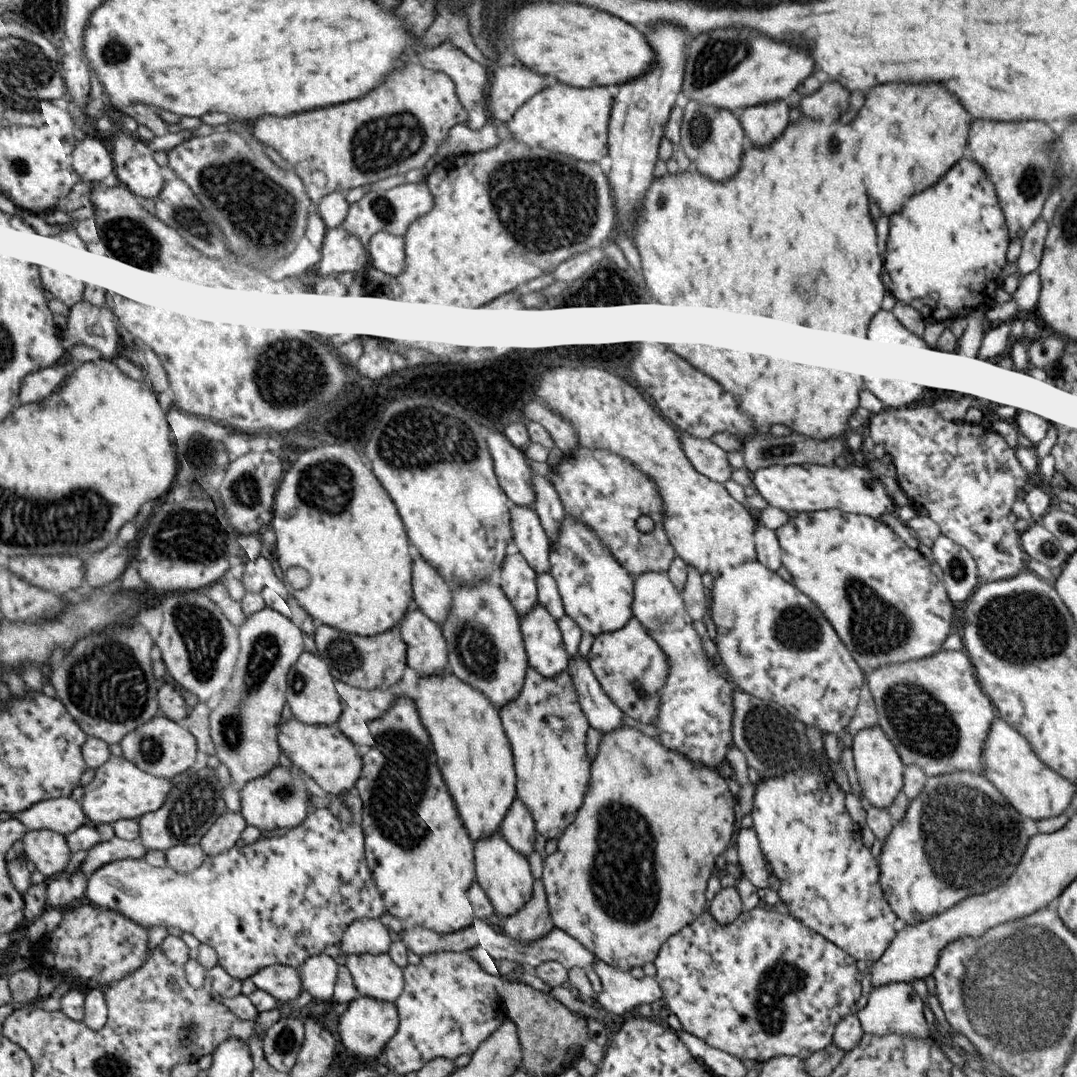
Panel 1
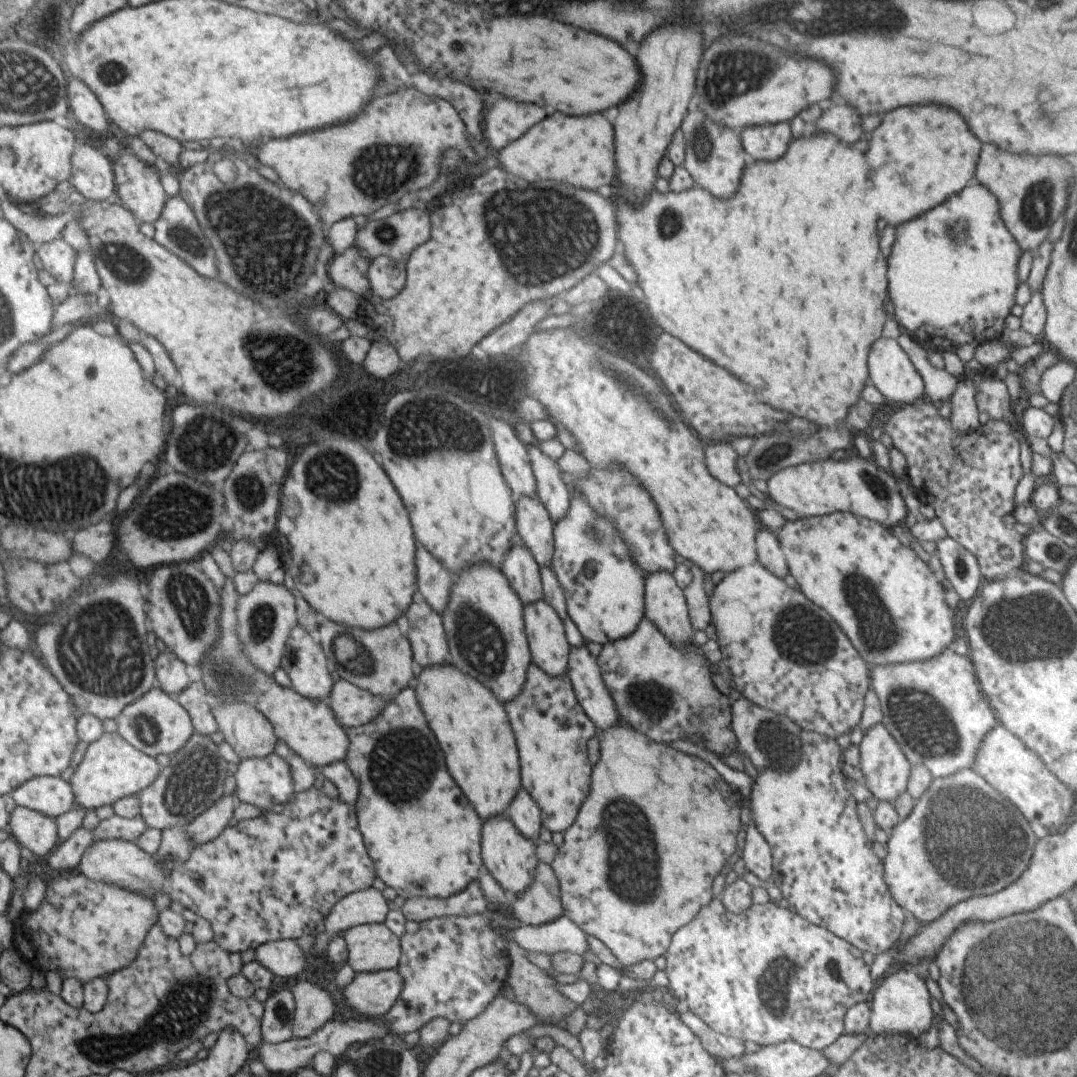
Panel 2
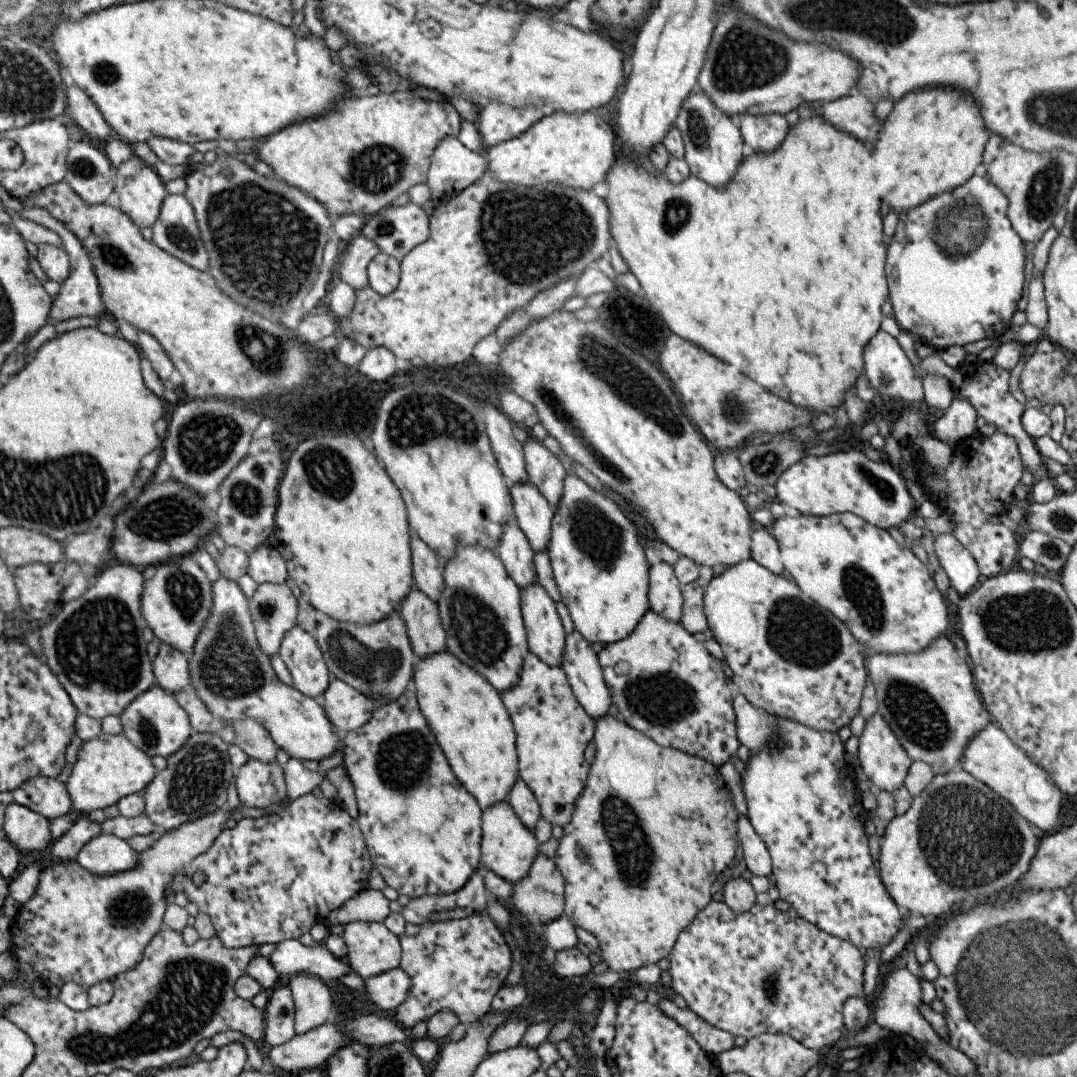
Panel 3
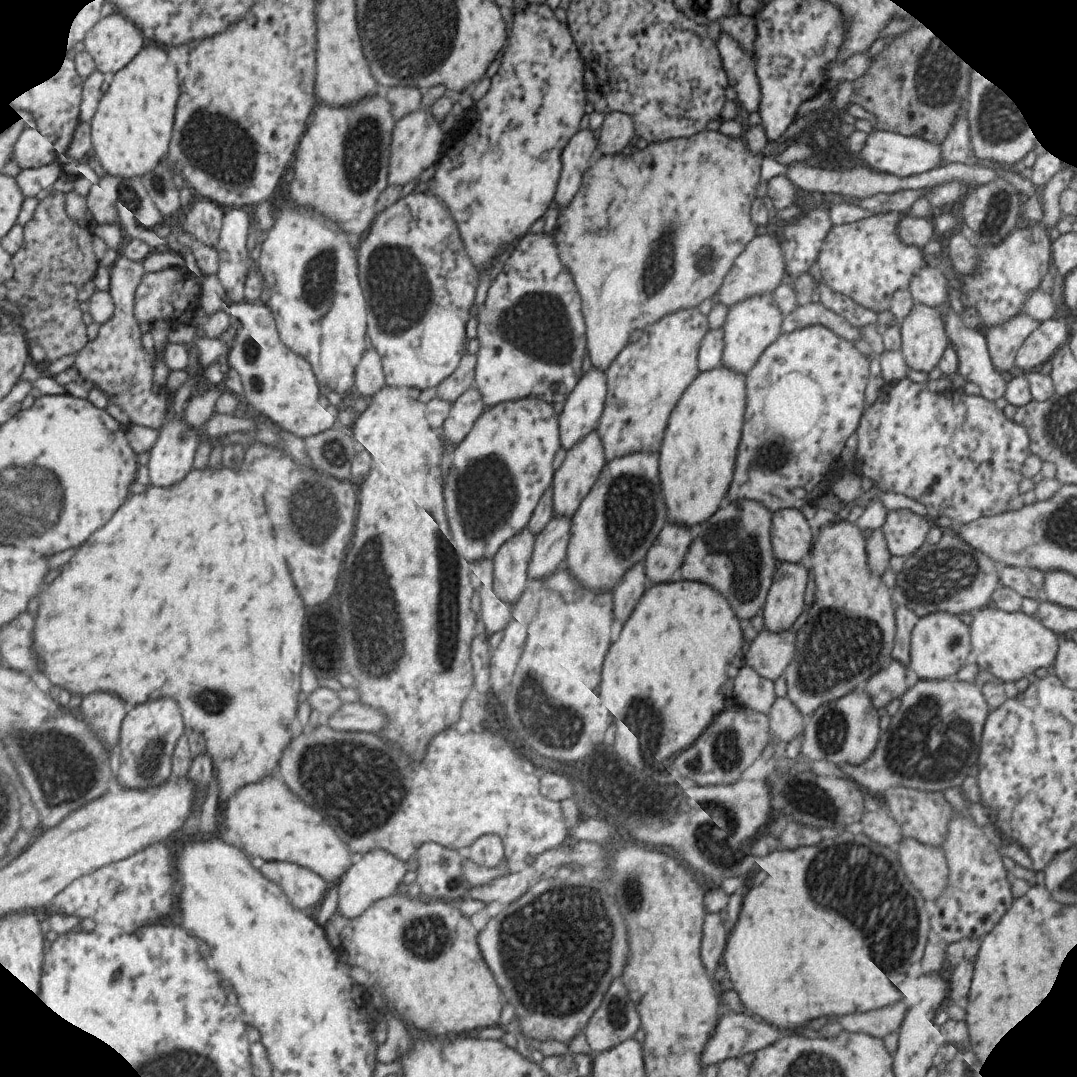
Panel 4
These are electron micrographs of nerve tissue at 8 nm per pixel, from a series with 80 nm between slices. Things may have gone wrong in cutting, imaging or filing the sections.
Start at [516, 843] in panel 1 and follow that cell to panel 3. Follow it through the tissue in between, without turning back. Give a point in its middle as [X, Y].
[522, 801]

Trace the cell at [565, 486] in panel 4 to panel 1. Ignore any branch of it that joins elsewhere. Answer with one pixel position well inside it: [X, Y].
[545, 651]

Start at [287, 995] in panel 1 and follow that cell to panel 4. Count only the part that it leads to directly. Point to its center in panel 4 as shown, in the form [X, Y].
[974, 363]

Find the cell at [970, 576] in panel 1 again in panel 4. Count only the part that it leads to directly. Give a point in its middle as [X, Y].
[235, 265]

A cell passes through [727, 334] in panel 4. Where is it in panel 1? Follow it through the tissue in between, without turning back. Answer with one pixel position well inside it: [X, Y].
[506, 878]

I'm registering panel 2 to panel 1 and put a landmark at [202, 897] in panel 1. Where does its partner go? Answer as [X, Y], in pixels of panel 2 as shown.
[197, 875]

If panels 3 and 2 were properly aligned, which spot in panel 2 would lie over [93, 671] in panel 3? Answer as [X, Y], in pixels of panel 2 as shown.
[93, 671]

